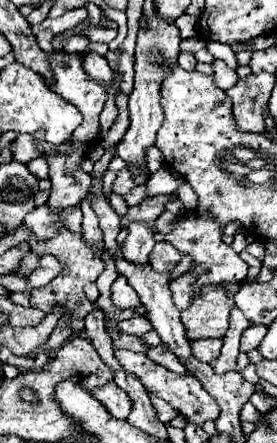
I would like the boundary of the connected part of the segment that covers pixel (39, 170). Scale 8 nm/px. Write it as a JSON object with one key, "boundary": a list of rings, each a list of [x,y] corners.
{"boundary":[[[45,158],[31,160],[31,162],[27,164],[27,168],[29,168],[29,170],[31,170],[31,174],[33,174],[35,178],[39,178],[39,180],[49,178],[49,176],[47,176],[47,174],[49,174],[49,166],[47,166],[47,160],[45,160]]]}

